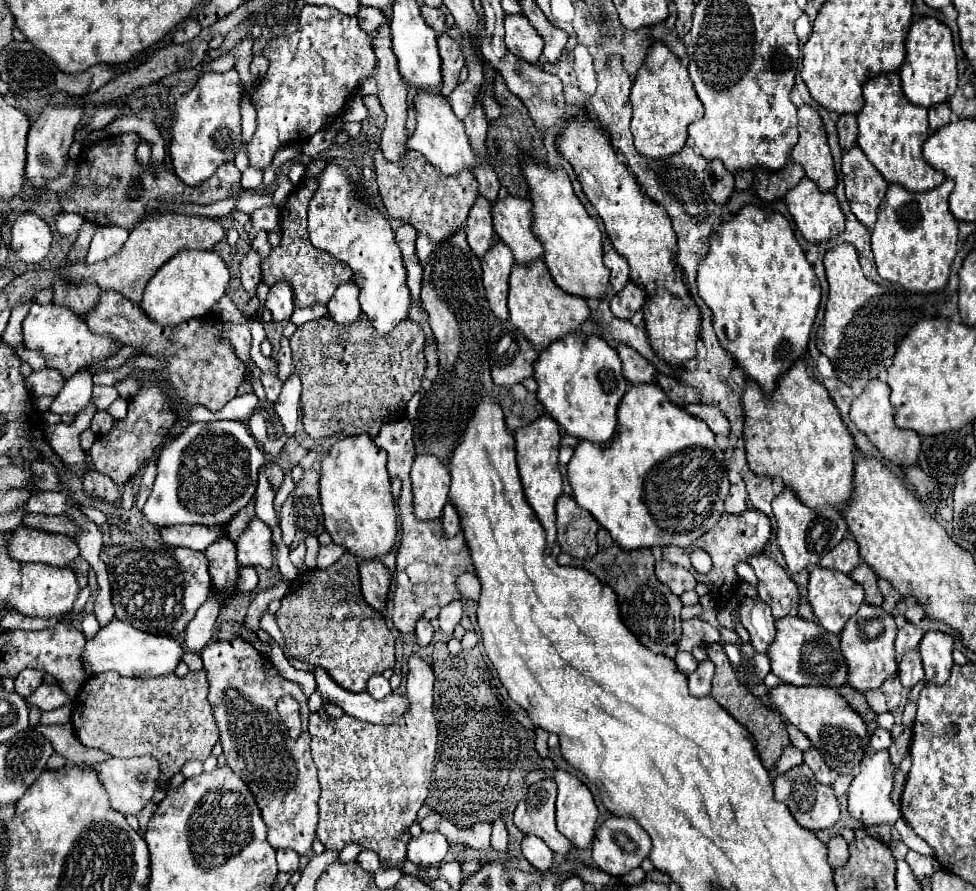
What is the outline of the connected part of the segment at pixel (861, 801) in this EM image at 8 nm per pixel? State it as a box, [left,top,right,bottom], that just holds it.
[847,751,901,827]

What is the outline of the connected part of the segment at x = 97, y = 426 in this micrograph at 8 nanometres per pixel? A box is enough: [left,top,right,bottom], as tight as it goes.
[90,411,114,435]

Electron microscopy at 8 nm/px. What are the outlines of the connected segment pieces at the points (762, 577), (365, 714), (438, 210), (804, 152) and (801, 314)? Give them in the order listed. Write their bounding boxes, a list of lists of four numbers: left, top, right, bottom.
[[747,553,799,619],[315,669,409,725],[375,151,479,261],[791,105,837,191],[697,207,821,393]]

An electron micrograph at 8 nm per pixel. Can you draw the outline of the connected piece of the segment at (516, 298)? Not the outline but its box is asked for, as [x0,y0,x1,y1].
[509,259,591,351]

